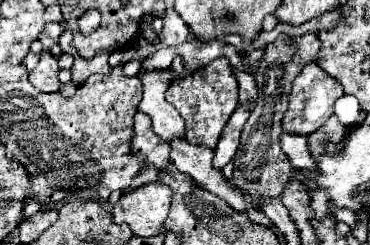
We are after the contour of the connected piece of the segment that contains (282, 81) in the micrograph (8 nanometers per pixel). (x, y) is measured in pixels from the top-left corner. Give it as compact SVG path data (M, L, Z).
M306 32L302 36L288 36L280 34L274 44L270 44L260 60L258 72L256 72L256 88L258 88L258 100L256 108L252 110L244 130L240 148L234 156L234 176L232 182L246 190L252 198L254 208L258 210L258 202L262 196L266 198L278 198L280 190L288 184L292 176L292 164L286 158L286 154L280 148L280 132L282 132L282 118L288 110L288 94L292 88L292 80L300 74L300 70L314 62L320 50L318 32Z

